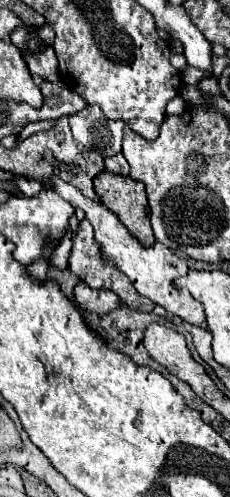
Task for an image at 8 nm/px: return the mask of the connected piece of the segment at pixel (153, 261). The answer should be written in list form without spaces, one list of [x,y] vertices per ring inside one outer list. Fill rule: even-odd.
[[[53,176],[51,180],[51,188],[63,198],[67,200],[69,204],[73,204],[75,208],[81,208],[85,212],[85,218],[91,222],[93,230],[95,230],[95,238],[97,238],[97,244],[101,248],[101,258],[107,260],[107,262],[113,262],[113,266],[117,266],[135,286],[135,290],[141,294],[141,296],[147,296],[149,300],[153,300],[155,304],[163,306],[169,314],[175,314],[191,324],[199,324],[199,326],[205,326],[205,312],[203,312],[203,306],[185,290],[177,290],[171,286],[171,282],[177,278],[177,276],[183,276],[187,274],[189,266],[185,260],[181,260],[179,256],[175,256],[167,246],[163,246],[161,242],[155,242],[153,246],[141,246],[131,234],[129,230],[119,222],[119,218],[109,210],[105,208],[103,204],[99,202],[93,202],[89,198],[85,198],[77,188],[69,186],[65,180],[57,180],[57,176]]]

